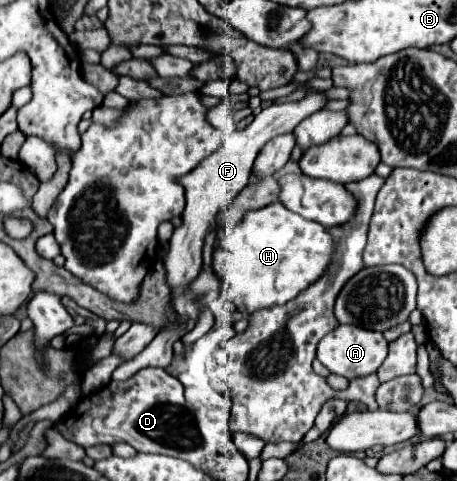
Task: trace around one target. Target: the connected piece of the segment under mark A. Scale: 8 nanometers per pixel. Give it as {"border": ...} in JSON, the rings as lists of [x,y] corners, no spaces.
{"border":[[[338,325],[332,333],[318,343],[318,361],[334,375],[342,375],[348,381],[376,373],[388,355],[388,341],[380,331],[360,329],[356,325]]]}

